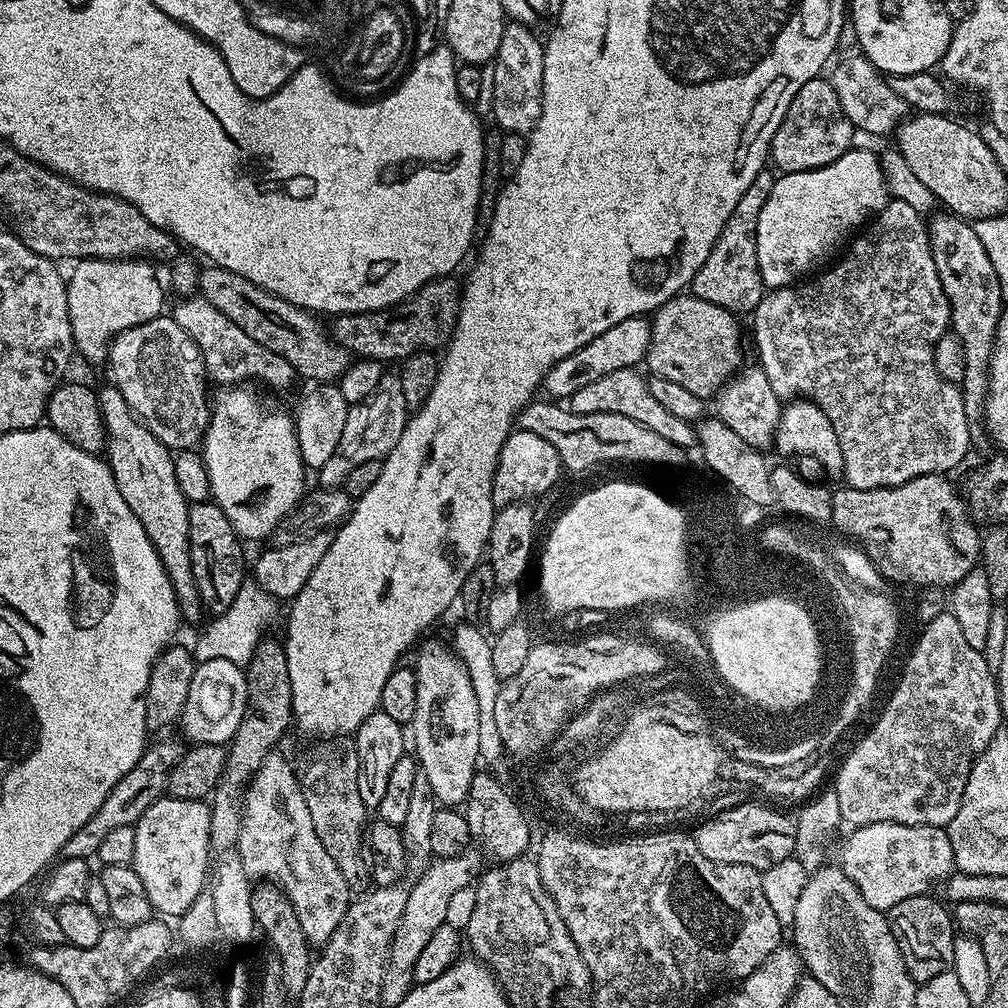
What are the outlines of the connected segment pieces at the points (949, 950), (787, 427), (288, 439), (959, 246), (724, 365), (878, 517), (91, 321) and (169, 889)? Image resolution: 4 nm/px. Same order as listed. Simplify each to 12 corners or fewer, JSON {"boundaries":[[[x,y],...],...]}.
{"boundaries":[[[932,894],[886,915],[917,985],[951,969],[958,932]],[[817,404],[783,405],[775,451],[817,482],[844,474],[842,446]],[[248,386],[210,400],[211,499],[241,541],[305,495],[291,415]],[[933,215],[928,241],[966,362],[973,449],[1006,301],[975,227]],[[697,296],[650,316],[647,371],[715,397],[745,363],[739,319]],[[944,474],[840,486],[831,527],[893,585],[951,589],[982,532]],[[144,258],[78,260],[67,277],[72,343],[103,365],[117,332],[161,315]],[[165,795],[134,825],[134,858],[161,917],[210,876],[205,801]]]}

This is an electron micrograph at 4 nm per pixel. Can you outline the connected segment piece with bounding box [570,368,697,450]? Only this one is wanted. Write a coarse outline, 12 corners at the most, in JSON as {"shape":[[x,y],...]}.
{"shape":[[636,368],[570,398],[578,414],[622,414],[691,449],[697,429],[650,394]]}

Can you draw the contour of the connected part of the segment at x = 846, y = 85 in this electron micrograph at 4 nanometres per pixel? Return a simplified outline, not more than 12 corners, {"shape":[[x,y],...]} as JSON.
{"shape":[[862,54],[837,59],[832,89],[861,133],[891,137],[910,109]]}

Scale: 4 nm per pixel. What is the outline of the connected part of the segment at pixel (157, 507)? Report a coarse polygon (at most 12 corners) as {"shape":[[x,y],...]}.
{"shape":[[100,388],[106,463],[185,621],[202,613],[174,456]]}

